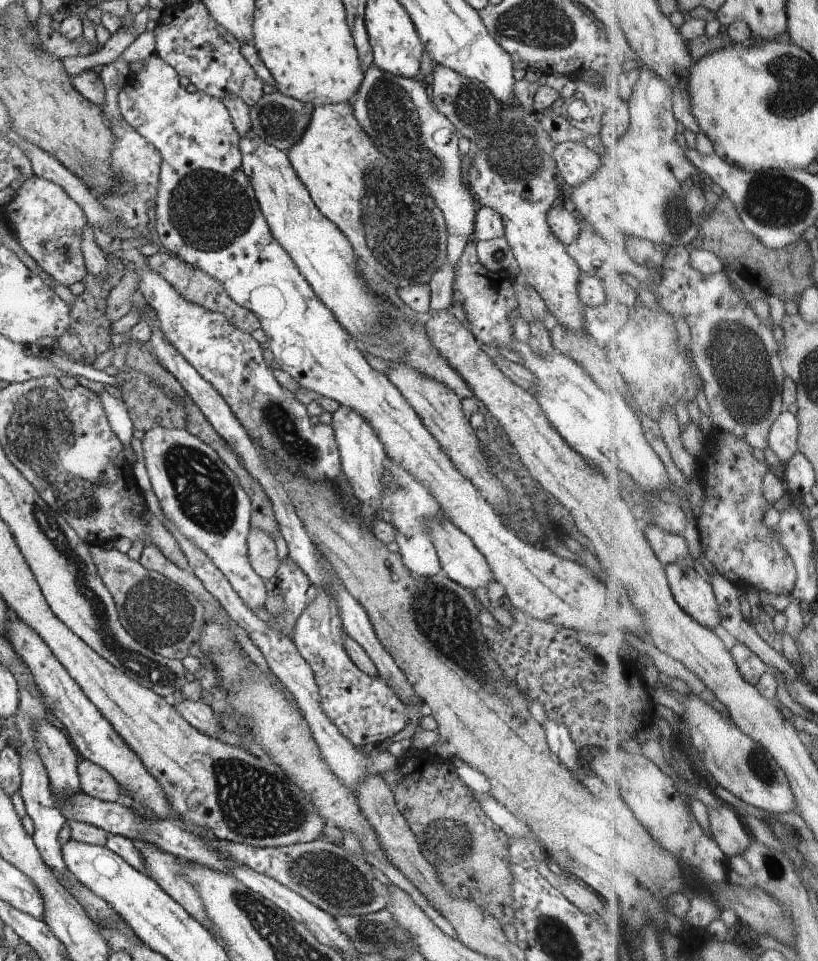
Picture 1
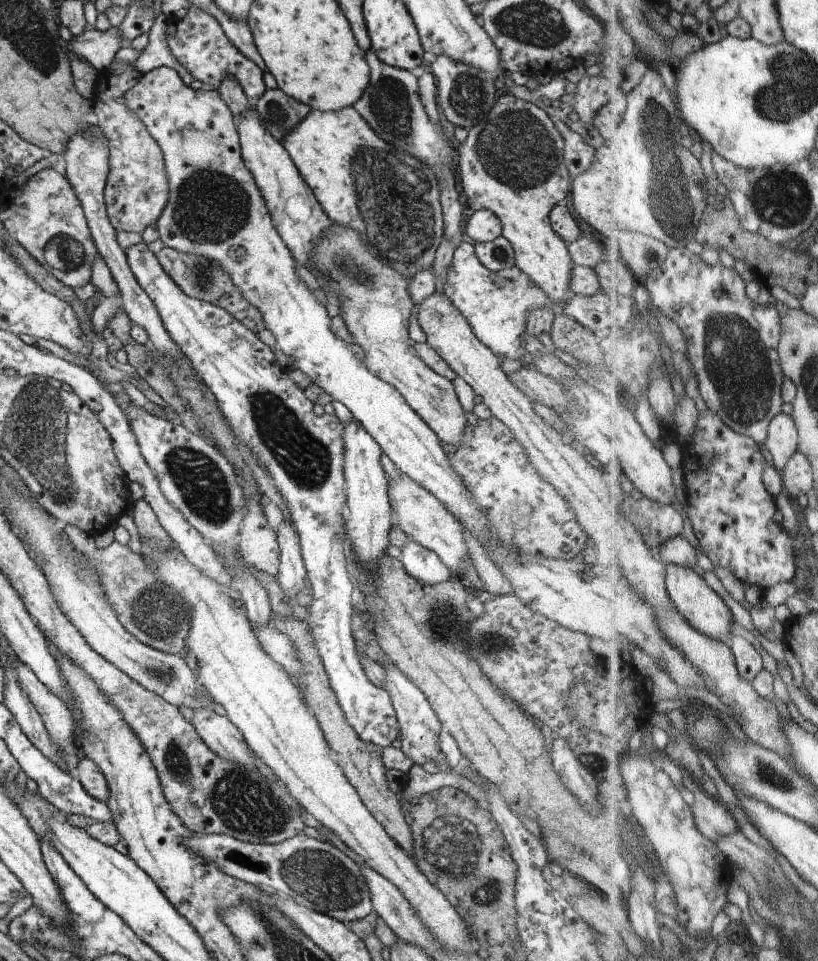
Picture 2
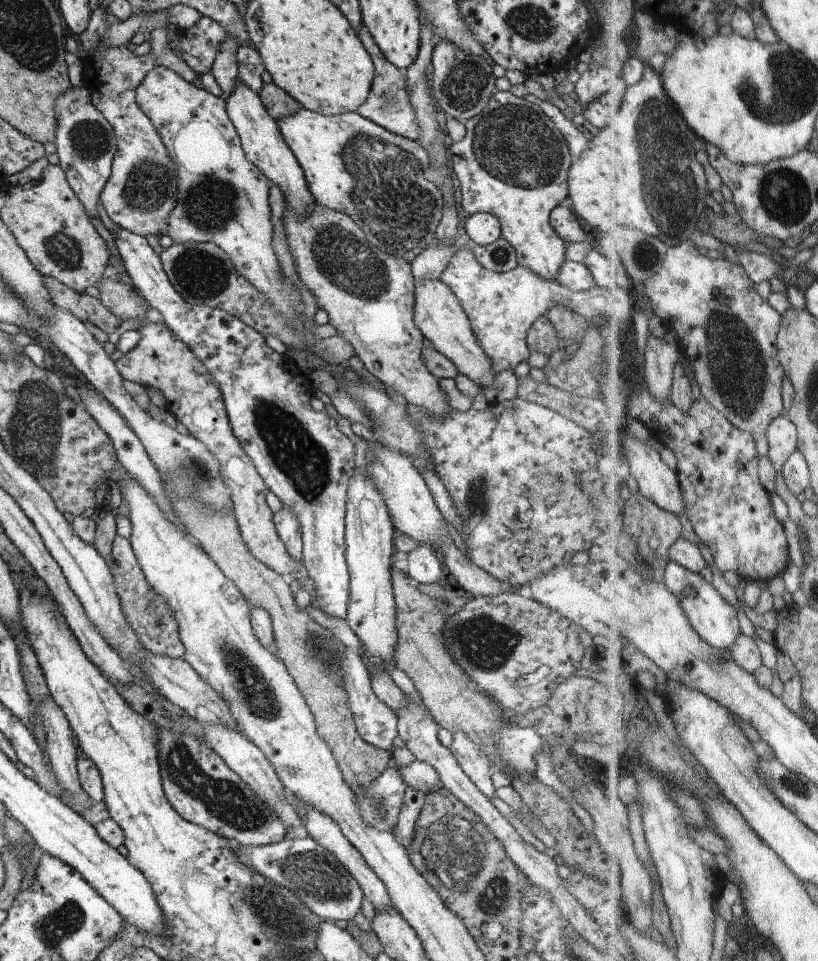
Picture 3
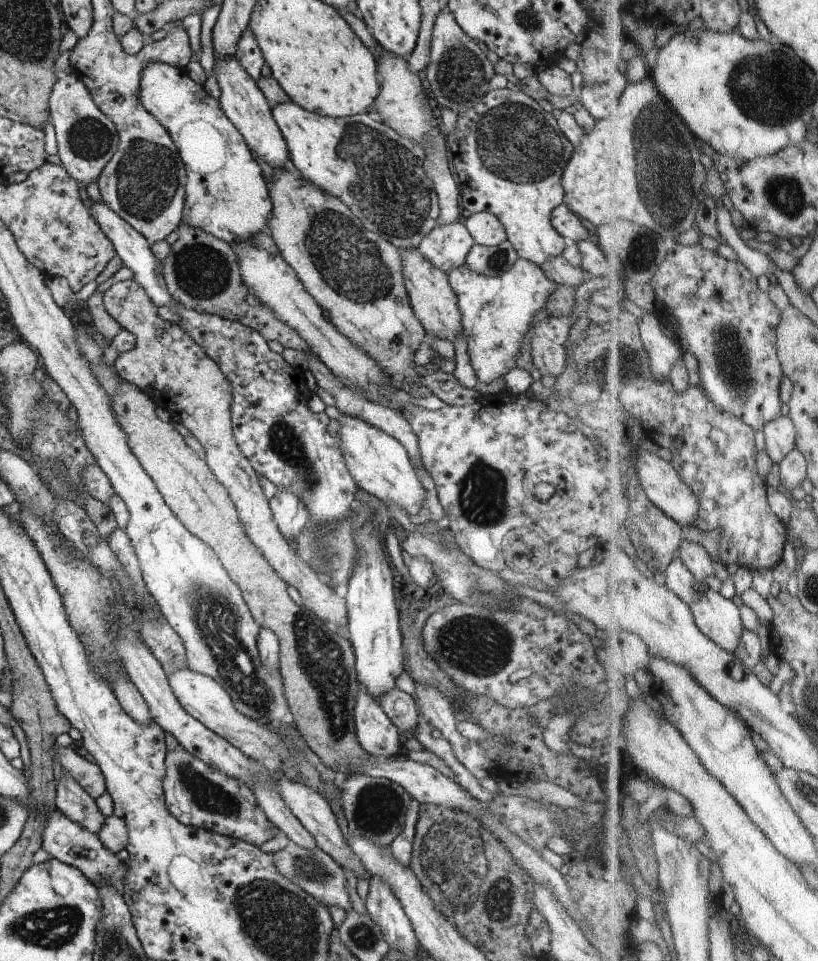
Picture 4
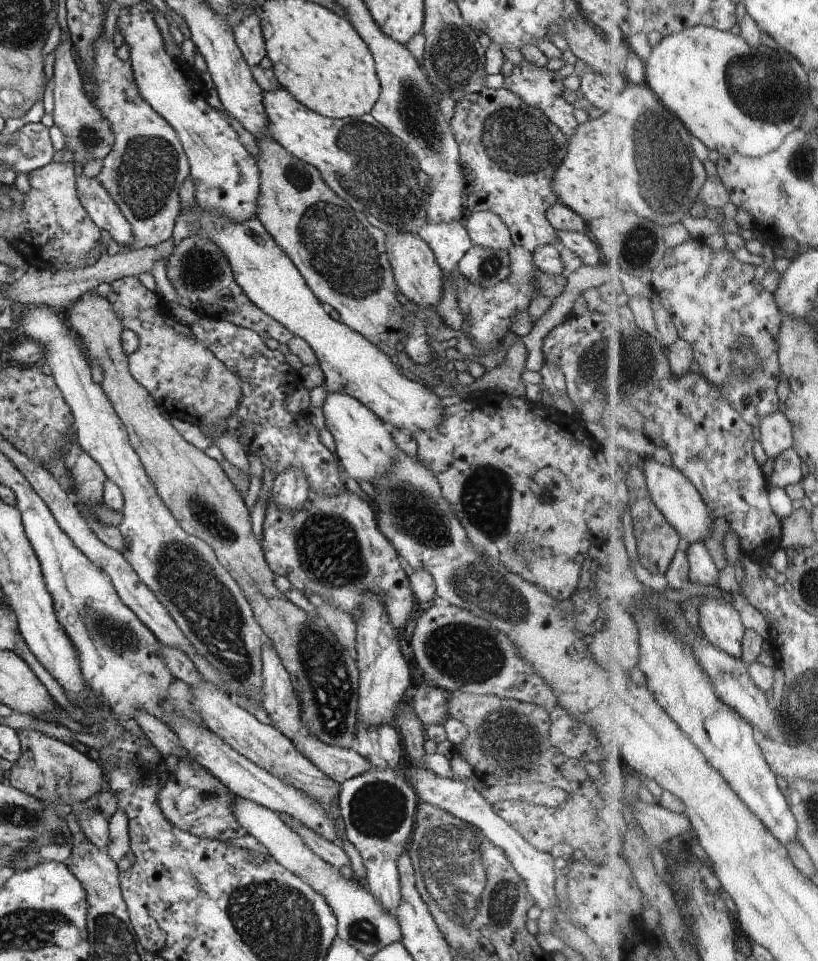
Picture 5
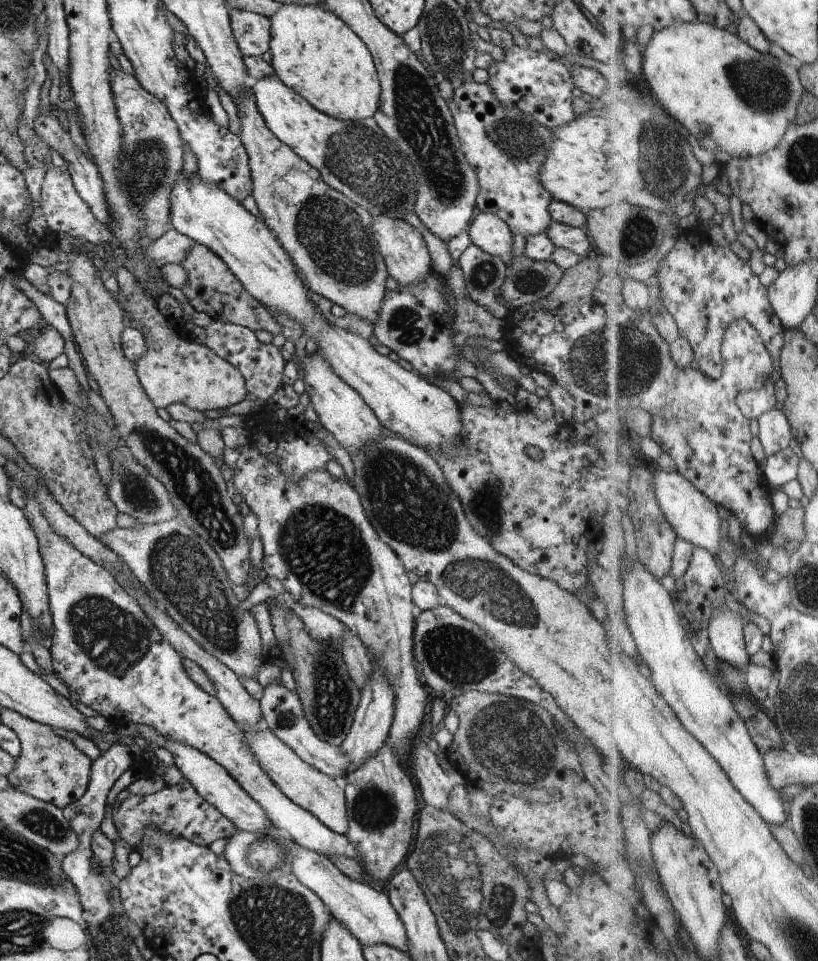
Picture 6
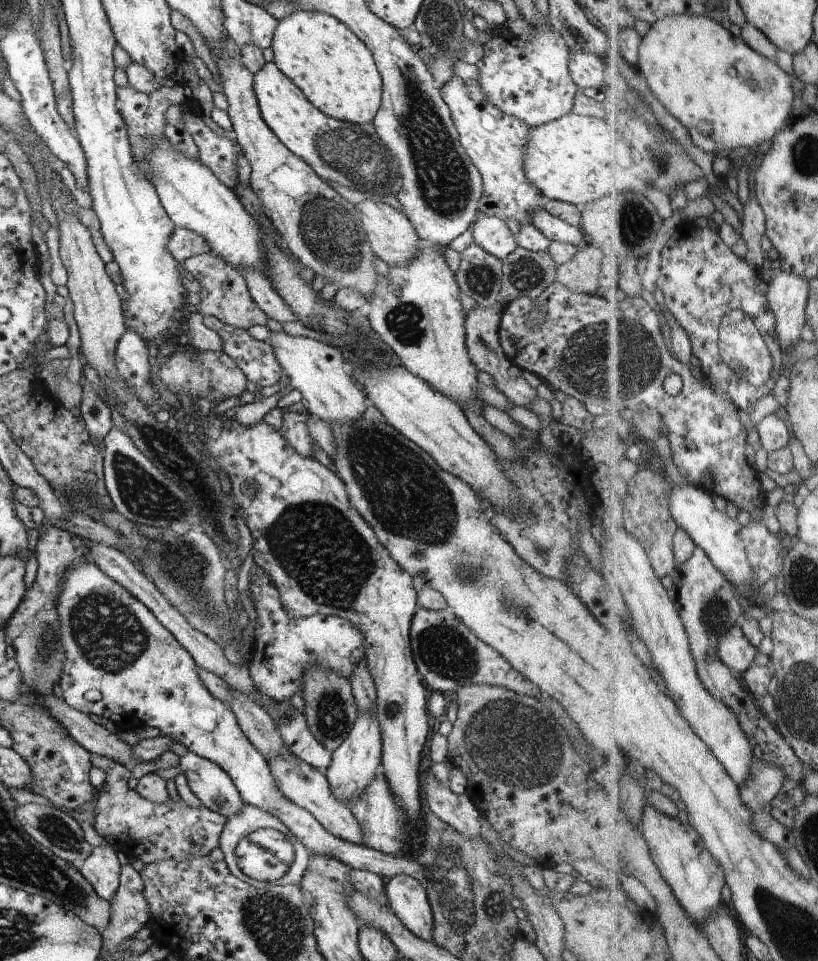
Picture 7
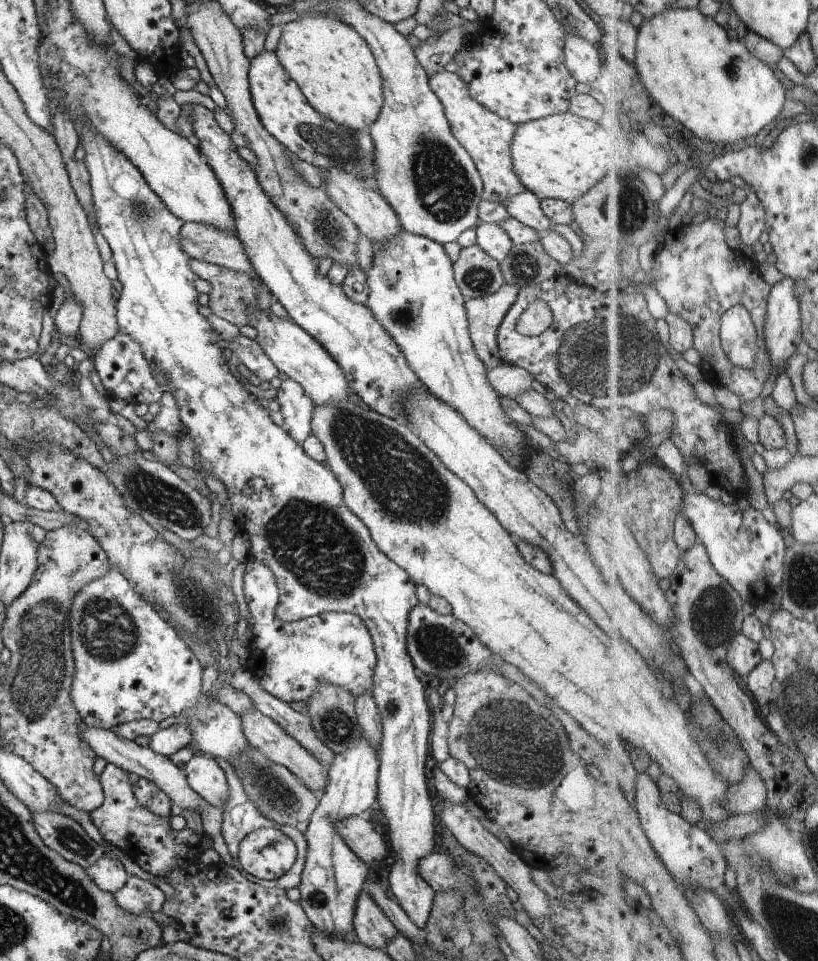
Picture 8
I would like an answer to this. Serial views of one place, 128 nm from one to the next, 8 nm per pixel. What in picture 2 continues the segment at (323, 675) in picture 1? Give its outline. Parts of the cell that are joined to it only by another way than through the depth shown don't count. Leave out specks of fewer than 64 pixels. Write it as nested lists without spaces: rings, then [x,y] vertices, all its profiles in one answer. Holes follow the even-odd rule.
[[[141,241],[137,244],[132,245],[131,247],[124,250],[128,262],[128,266],[130,266],[131,271],[134,273],[136,280],[139,282],[139,285],[146,291],[146,294],[150,297],[150,300],[154,303],[154,306],[157,308],[158,314],[162,319],[164,328],[170,333],[170,336],[174,339],[174,342],[181,348],[181,352],[184,354],[184,359],[188,360],[191,363],[192,368],[198,372],[198,376],[200,379],[206,384],[206,387],[212,392],[219,409],[223,413],[223,417],[226,422],[229,424],[231,431],[234,433],[234,436],[238,436],[250,450],[252,450],[252,454],[254,454],[254,458],[260,462],[262,468],[266,470],[266,474],[268,474],[268,478],[272,478],[272,484],[276,484],[276,488],[278,488],[278,494],[284,500],[286,500],[286,508],[288,508],[288,512],[290,512],[290,520],[292,520],[292,524],[295,526],[297,530],[297,534],[299,536],[299,544],[301,548],[301,556],[304,561],[304,568],[307,572],[307,578],[310,581],[310,586],[312,589],[312,601],[305,606],[308,610],[308,617],[305,619],[306,624],[310,626],[310,632],[312,632],[312,638],[314,638],[314,646],[316,646],[316,650],[318,650],[318,654],[320,658],[322,658],[322,664],[326,670],[326,674],[328,676],[329,684],[334,690],[336,694],[336,698],[338,700],[338,704],[340,704],[340,708],[342,712],[344,712],[344,716],[346,716],[346,720],[348,720],[348,724],[354,728],[354,732],[358,735],[362,741],[374,743],[375,745],[379,745],[384,747],[389,747],[393,738],[398,736],[399,730],[399,722],[392,706],[392,701],[388,691],[383,688],[378,688],[378,686],[374,686],[366,673],[364,672],[364,668],[362,666],[362,662],[360,662],[360,655],[356,649],[356,643],[352,632],[352,617],[353,610],[355,609],[352,605],[352,600],[350,600],[350,596],[352,596],[352,592],[354,592],[354,582],[352,581],[350,572],[348,571],[348,562],[346,562],[346,556],[344,554],[344,541],[345,541],[345,520],[346,520],[346,495],[345,495],[345,480],[344,480],[344,427],[345,425],[341,422],[341,420],[336,417],[334,414],[324,413],[322,416],[317,416],[313,409],[314,403],[310,401],[304,395],[304,391],[302,390],[293,380],[290,378],[290,374],[288,374],[288,365],[285,363],[276,353],[275,349],[270,348],[265,343],[262,343],[260,339],[256,336],[255,332],[252,332],[249,328],[246,328],[246,325],[243,321],[236,320],[234,316],[232,316],[227,310],[224,310],[222,307],[210,304],[206,301],[201,301],[198,299],[190,298],[186,296],[185,292],[182,292],[182,289],[168,276],[168,273],[160,266],[160,262],[158,262],[158,258],[156,258],[156,254],[148,248],[148,244],[146,242]]]

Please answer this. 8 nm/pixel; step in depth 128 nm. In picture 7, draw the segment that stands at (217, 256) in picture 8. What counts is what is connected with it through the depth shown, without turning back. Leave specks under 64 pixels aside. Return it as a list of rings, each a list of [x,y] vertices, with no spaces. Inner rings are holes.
[[[175,227],[166,248],[180,263],[194,255],[213,254],[210,244],[202,236],[186,228]],[[236,268],[236,270],[246,279],[250,296],[254,302],[267,314],[268,317],[278,320],[278,322],[294,322],[296,316],[292,310],[286,306],[286,302],[272,288],[270,280],[262,272],[254,268]]]

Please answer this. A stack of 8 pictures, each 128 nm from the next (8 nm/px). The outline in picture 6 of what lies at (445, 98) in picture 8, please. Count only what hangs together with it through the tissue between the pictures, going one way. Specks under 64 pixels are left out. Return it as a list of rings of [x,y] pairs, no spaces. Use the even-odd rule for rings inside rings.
[[[466,80],[466,84],[460,84],[458,88],[454,88],[453,96],[447,104],[460,138],[462,152],[470,168],[478,176],[480,190],[476,198],[476,211],[492,213],[501,218],[508,225],[513,236],[522,234],[526,239],[528,236],[545,233],[552,221],[548,205],[553,198],[540,182],[540,168],[550,148],[550,129],[536,122],[532,116],[528,116],[522,110],[500,104],[488,83]]]

